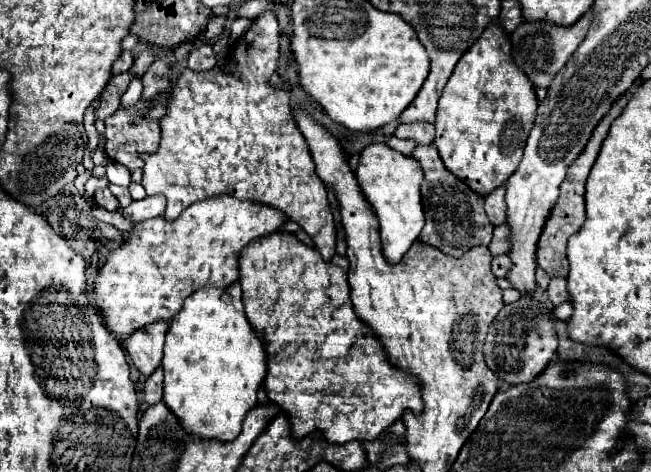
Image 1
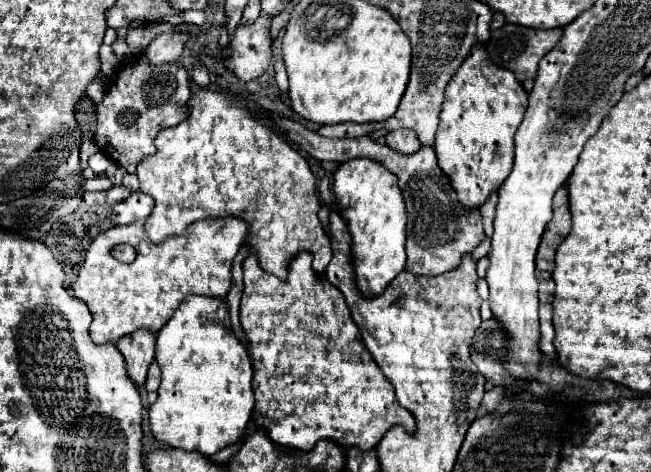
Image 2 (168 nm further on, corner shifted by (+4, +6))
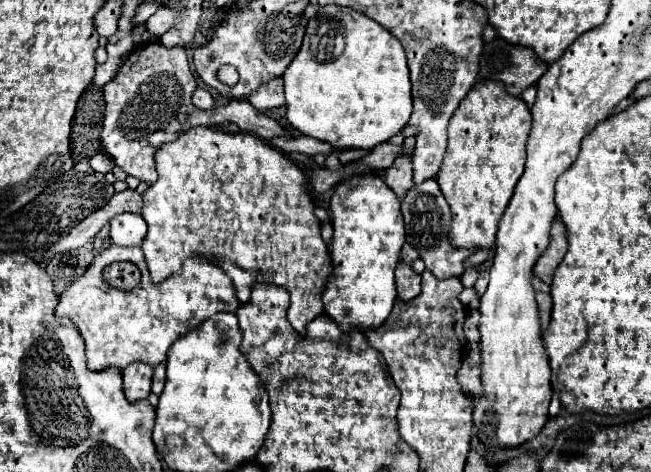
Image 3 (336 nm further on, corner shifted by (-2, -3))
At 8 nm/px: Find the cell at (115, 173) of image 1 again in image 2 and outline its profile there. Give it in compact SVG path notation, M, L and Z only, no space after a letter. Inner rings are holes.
M96 152L96 154L90 158L90 162L88 162L88 166L92 168L94 174L102 174L102 172L106 172L112 164L114 164L114 162L112 162L110 158L106 158L102 152Z

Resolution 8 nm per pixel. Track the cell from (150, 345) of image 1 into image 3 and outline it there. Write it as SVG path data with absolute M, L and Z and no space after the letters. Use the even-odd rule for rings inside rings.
M132 363L122 371L124 395L130 403L148 399L152 385L152 367L146 363Z

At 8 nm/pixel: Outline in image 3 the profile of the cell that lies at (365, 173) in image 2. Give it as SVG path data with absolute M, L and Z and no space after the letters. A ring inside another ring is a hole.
M368 173L368 175L358 175L350 181L344 181L334 189L330 199L330 213L332 213L334 235L332 235L332 243L328 245L328 251L330 251L330 261L334 269L322 293L324 311L346 333L350 333L352 329L364 331L370 327L380 327L390 315L396 301L394 269L400 261L400 249L406 239L400 201L394 195L394 191L386 187L382 177Z

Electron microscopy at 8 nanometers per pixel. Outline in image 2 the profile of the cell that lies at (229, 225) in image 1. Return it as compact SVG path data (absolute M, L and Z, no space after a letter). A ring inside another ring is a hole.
M204 218L188 226L188 230L176 238L166 238L156 246L148 242L144 234L144 222L132 222L128 226L114 226L94 238L86 252L86 260L78 272L78 278L70 284L76 298L82 298L94 320L90 336L98 344L116 342L120 336L132 334L138 328L150 328L158 332L190 294L224 298L230 290L230 268L238 248L248 236L248 222L242 218ZM118 244L130 244L136 248L134 262L118 262L112 256L112 248Z

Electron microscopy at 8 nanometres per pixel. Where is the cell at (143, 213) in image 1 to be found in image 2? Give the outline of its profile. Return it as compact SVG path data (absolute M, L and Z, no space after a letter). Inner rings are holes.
M132 192L130 198L118 202L112 208L110 218L116 226L124 226L136 220L146 220L150 212L152 212L152 198L148 198L148 194L142 194L142 192Z

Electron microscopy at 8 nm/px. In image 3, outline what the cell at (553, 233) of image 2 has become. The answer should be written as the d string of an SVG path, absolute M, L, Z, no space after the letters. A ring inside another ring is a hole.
M554 219L552 229L550 229L550 245L548 249L538 257L538 261L534 263L534 275L544 281L544 283L552 283L552 273L554 269L560 265L564 253L568 251L568 243L566 243L566 229L564 225Z

